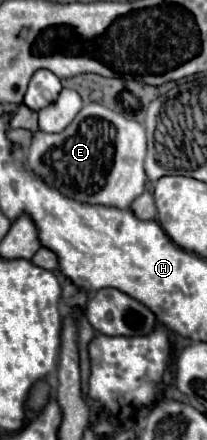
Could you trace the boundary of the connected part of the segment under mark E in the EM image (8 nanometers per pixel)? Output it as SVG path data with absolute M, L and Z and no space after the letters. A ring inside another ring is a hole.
M87 103L77 117L61 133L41 133L33 135L33 141L27 149L27 167L43 179L49 187L61 191L65 197L75 199L87 205L105 205L117 209L129 209L133 199L139 197L145 189L145 129L135 119L127 119L99 103Z

